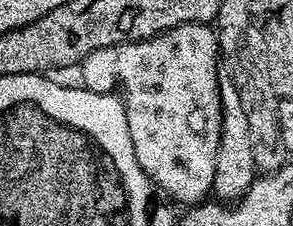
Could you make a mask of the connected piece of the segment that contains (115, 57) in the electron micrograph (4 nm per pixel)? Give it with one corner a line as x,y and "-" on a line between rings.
184,23
153,38
98,48
84,58
78,70
84,77
82,85
86,90
99,94
110,94
117,88
122,91
126,124
130,124
130,140
142,172
155,189
157,186
165,190
174,201
185,202
183,205
188,208
205,201
212,194
214,160
218,156
222,128
221,71
216,70
216,65
219,67
221,62
220,43
216,41
215,29
205,23

